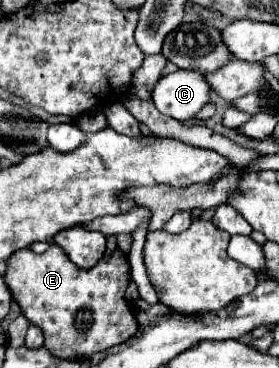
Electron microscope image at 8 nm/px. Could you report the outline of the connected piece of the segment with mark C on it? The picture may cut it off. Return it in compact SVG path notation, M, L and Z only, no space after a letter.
M178 69L156 83L152 101L160 113L178 121L190 121L210 101L210 83L198 71Z

